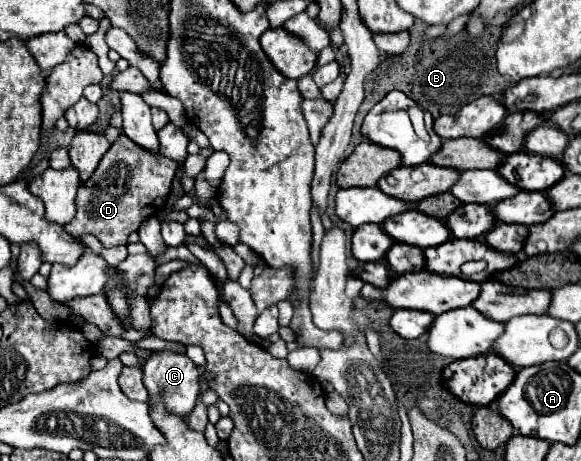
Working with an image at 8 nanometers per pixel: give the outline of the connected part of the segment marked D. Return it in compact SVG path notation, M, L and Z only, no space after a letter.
M121 133L99 161L91 179L79 187L77 213L65 225L65 231L75 237L91 233L105 248L125 245L127 237L137 231L143 219L163 211L169 199L175 169L177 163L173 163L173 159L161 153L153 155L151 151L137 147L125 133Z

